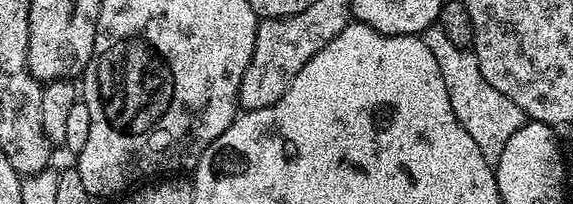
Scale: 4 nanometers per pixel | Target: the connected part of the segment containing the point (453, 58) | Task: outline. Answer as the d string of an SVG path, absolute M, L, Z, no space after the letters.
M437 25L423 31L420 38L432 49L432 57L436 57L436 65L440 65L440 77L444 77L444 85L448 89L448 101L452 101L452 113L456 113L456 121L468 129L472 141L484 153L484 157L492 165L497 164L500 153L504 153L504 145L512 138L512 133L520 129L524 122L522 110L500 89L488 85L484 81L484 73L480 73L478 58L474 56L473 50L457 47L448 41L444 29Z

